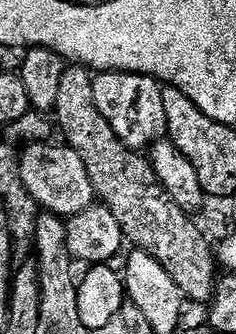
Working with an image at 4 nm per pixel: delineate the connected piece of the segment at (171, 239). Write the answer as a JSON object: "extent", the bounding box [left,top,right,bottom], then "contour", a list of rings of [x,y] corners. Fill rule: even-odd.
{"extent":[54,65,217,304],"contour":[[[82,65],[68,66],[57,89],[54,122],[63,130],[66,146],[72,147],[85,161],[85,169],[102,206],[108,207],[117,217],[126,242],[138,250],[147,251],[177,281],[180,291],[188,300],[206,304],[215,294],[217,261],[213,247],[206,236],[198,231],[194,218],[172,200],[159,186],[151,172],[151,160],[146,154],[130,151],[113,133],[109,121],[101,117],[93,101],[92,72]]]}

